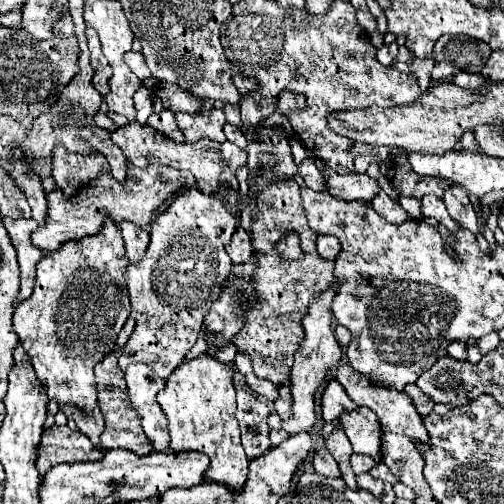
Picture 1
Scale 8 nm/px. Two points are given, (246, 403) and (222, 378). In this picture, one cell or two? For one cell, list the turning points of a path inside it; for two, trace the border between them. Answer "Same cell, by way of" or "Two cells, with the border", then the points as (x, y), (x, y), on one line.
Two cells, with the border (236, 366), (233, 377), (236, 390), (235, 418), (237, 418), (240, 428), (241, 444), (250, 461)

